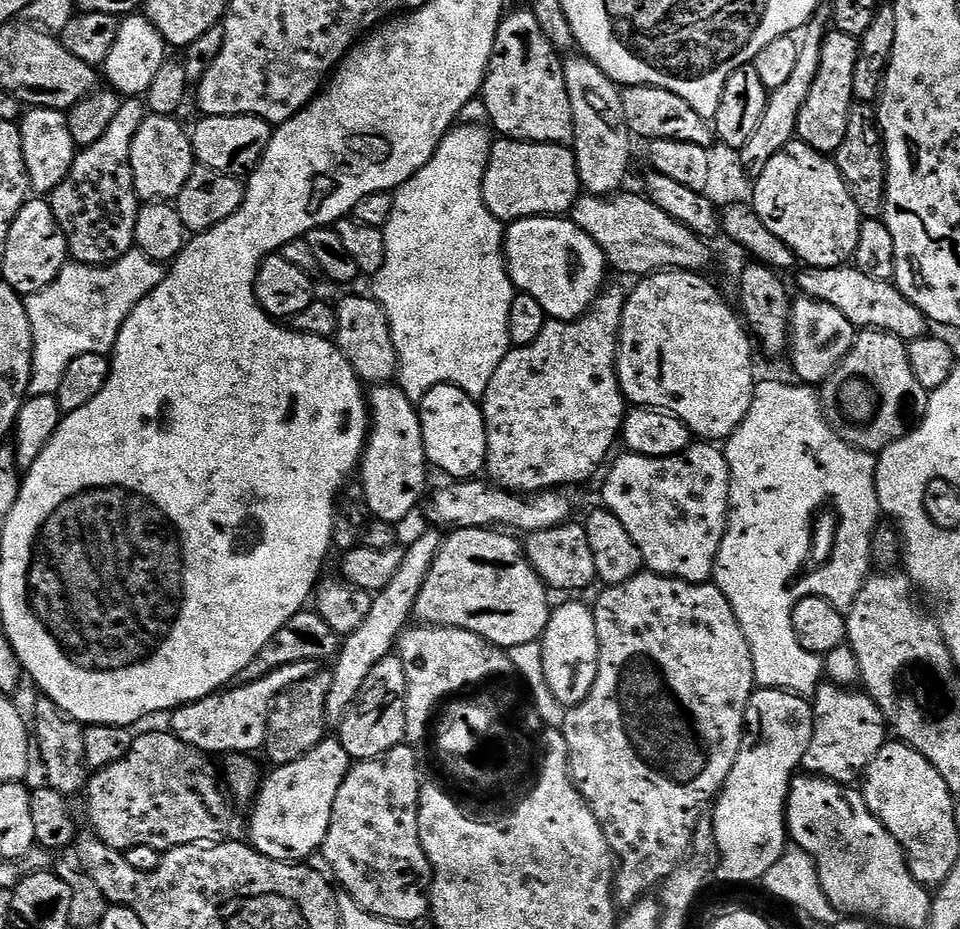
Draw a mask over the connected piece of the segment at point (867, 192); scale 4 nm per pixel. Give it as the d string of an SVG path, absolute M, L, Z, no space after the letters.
M853 103L850 126L846 126L846 138L842 138L842 147L835 153L834 159L861 217L864 220L881 219L888 194L888 163L884 157L884 140L880 136L878 112L873 105Z

